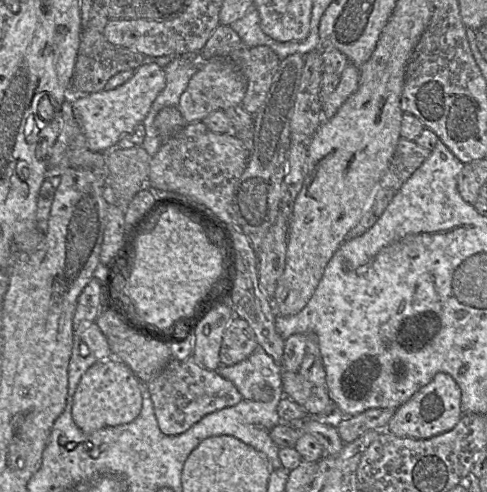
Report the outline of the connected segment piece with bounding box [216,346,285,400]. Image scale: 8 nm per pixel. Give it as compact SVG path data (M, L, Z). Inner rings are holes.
M260 346L240 363L232 366L220 364L216 372L231 381L245 400L253 400L253 387L268 387L277 400L285 396L281 379L282 367Z

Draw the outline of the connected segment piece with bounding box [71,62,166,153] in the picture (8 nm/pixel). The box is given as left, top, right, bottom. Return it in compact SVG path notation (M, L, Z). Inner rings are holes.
M147 62L137 68L133 76L117 88L97 93L74 96L72 110L85 136L87 148L94 153L102 153L116 148L117 142L142 124L150 108L165 88L164 69L156 63Z

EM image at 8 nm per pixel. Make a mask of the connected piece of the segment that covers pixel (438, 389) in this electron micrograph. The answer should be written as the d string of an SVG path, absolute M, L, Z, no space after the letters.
M439 372L395 411L385 430L398 438L432 438L455 427L462 415L460 404L461 392L458 385L449 374Z

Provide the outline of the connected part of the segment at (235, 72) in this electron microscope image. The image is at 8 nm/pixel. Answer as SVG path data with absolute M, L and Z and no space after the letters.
M211 58L192 76L182 93L177 109L186 124L202 122L209 114L225 112L241 105L246 93L246 80L229 58Z

